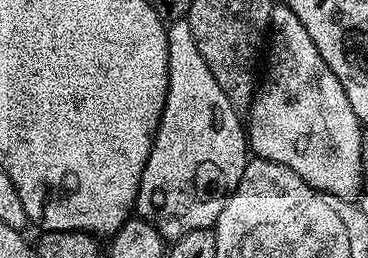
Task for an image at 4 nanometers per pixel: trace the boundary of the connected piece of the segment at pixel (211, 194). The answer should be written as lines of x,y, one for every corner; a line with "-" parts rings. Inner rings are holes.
187,18
173,19
167,25
167,30
166,102
152,143
150,158
146,158
146,166
142,170
135,211
154,225
165,241
171,242
195,228
212,228
215,225
218,214
222,214
222,206
226,206
230,194
242,178
242,170
246,170
250,149
241,113
236,105
230,102
230,98
222,94
222,86
218,86
214,74
210,74
206,58
198,54
198,42
194,42
194,30
190,30
190,22

